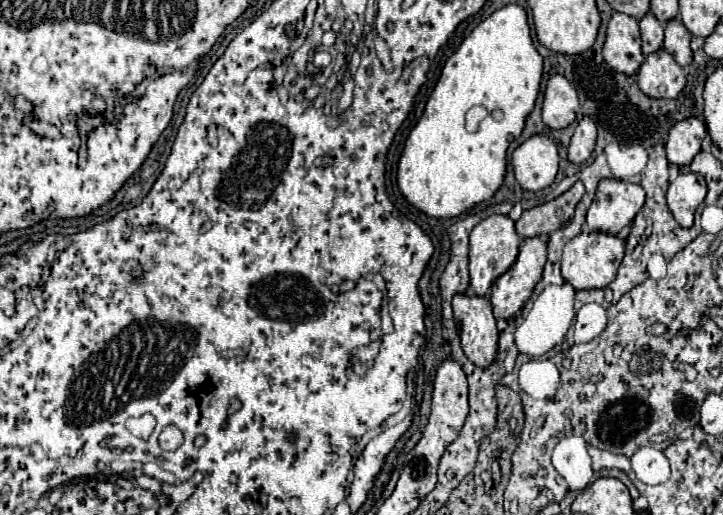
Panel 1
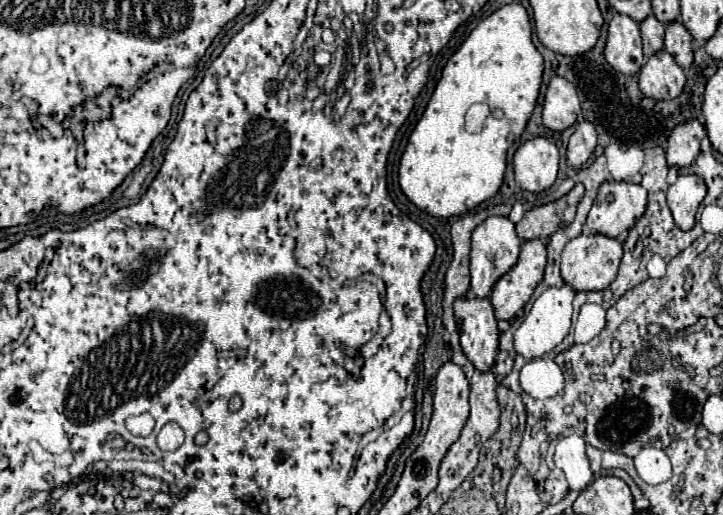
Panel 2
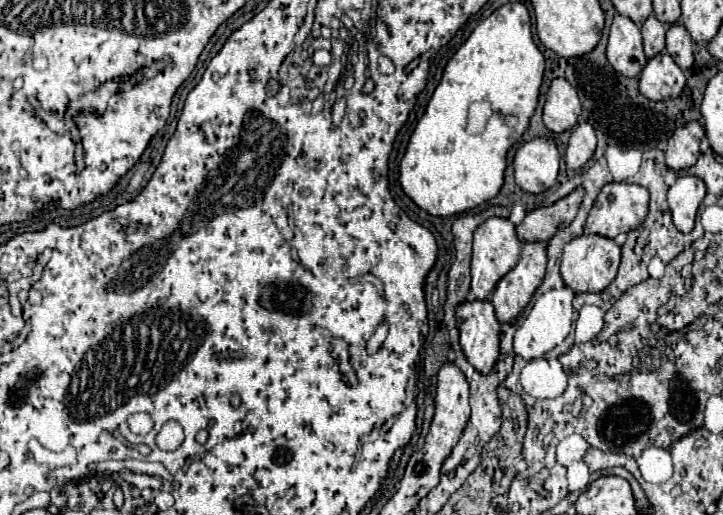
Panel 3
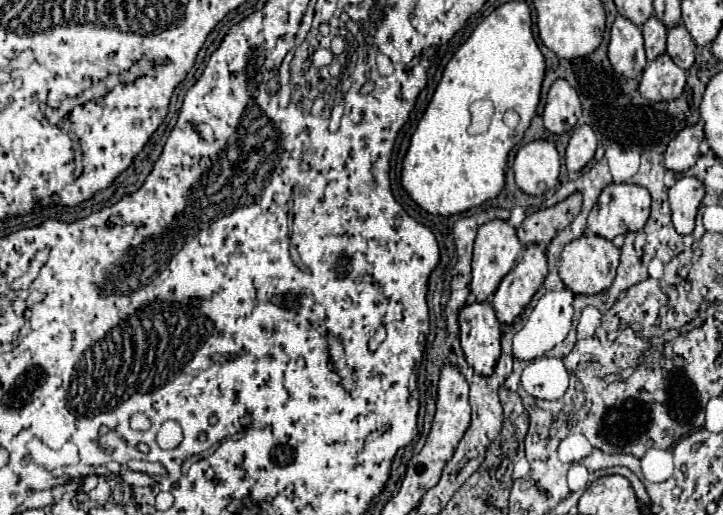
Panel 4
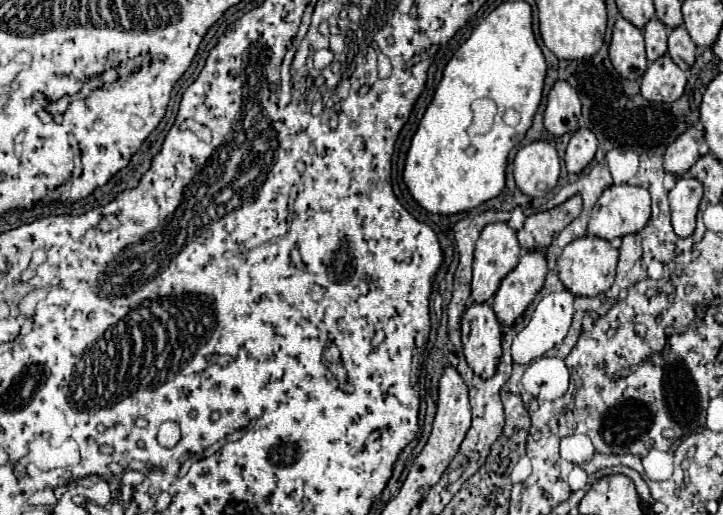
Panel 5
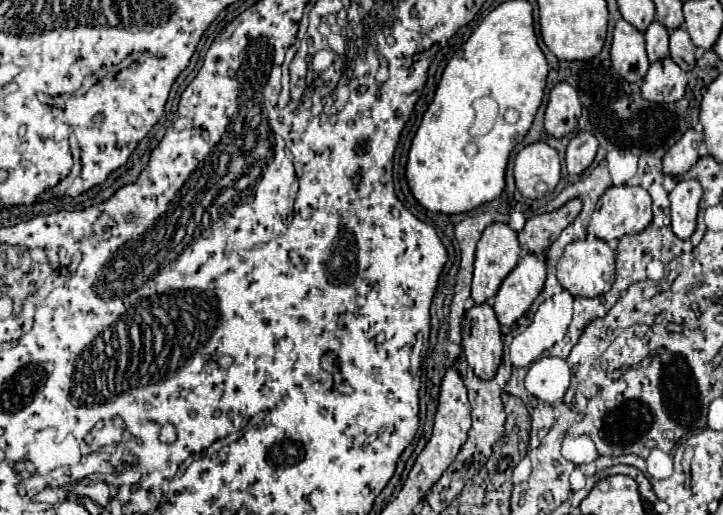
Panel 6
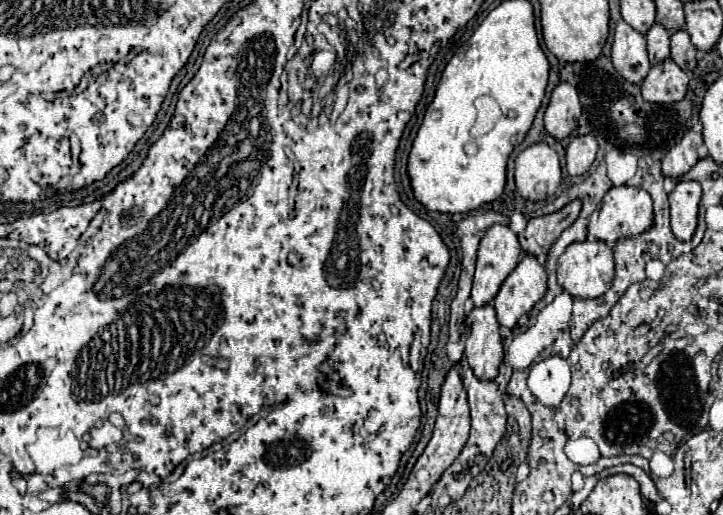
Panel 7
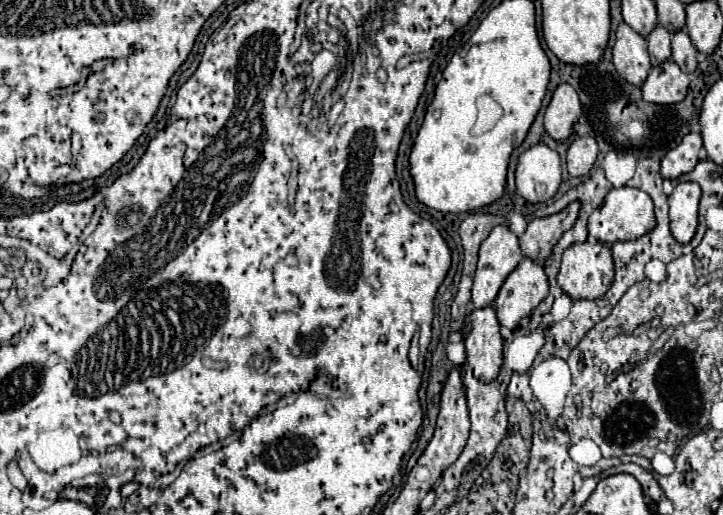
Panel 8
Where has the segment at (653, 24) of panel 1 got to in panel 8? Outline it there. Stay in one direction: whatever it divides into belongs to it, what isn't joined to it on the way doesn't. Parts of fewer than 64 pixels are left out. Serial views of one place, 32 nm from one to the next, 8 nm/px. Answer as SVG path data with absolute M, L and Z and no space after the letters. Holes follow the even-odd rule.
M656 24L646 40L648 40L648 52L650 52L652 66L662 64L664 60L670 58L670 40L672 40L672 34L666 28Z

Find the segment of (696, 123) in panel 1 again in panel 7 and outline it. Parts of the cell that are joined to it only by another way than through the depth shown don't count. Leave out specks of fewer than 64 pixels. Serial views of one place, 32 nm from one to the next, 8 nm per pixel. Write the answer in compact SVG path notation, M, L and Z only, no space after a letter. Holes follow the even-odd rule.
M688 130L684 138L666 152L662 158L662 174L670 178L684 176L698 162L698 146L702 144L702 134Z

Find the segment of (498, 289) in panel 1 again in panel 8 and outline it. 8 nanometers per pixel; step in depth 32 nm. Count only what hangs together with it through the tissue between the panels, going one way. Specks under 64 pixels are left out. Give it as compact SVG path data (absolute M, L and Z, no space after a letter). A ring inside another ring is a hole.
M524 258L504 280L494 300L500 326L514 330L524 316L530 316L530 312L546 298L546 294L548 276L544 268L532 258Z

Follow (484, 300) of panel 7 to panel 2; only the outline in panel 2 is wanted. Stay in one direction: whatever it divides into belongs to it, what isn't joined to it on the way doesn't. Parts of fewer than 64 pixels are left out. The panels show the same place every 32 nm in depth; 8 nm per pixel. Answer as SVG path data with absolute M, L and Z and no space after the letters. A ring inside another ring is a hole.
M490 216L482 224L478 224L472 232L472 252L470 252L470 276L472 276L472 292L478 298L486 298L494 286L494 282L506 274L518 260L522 240L518 238L514 224L506 216Z

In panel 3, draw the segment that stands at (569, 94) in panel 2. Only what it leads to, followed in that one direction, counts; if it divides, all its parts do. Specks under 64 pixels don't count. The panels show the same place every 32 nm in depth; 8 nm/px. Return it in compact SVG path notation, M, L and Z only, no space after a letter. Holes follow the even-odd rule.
M554 78L546 94L544 126L560 134L578 122L580 110L582 108L580 108L576 88L564 78Z

